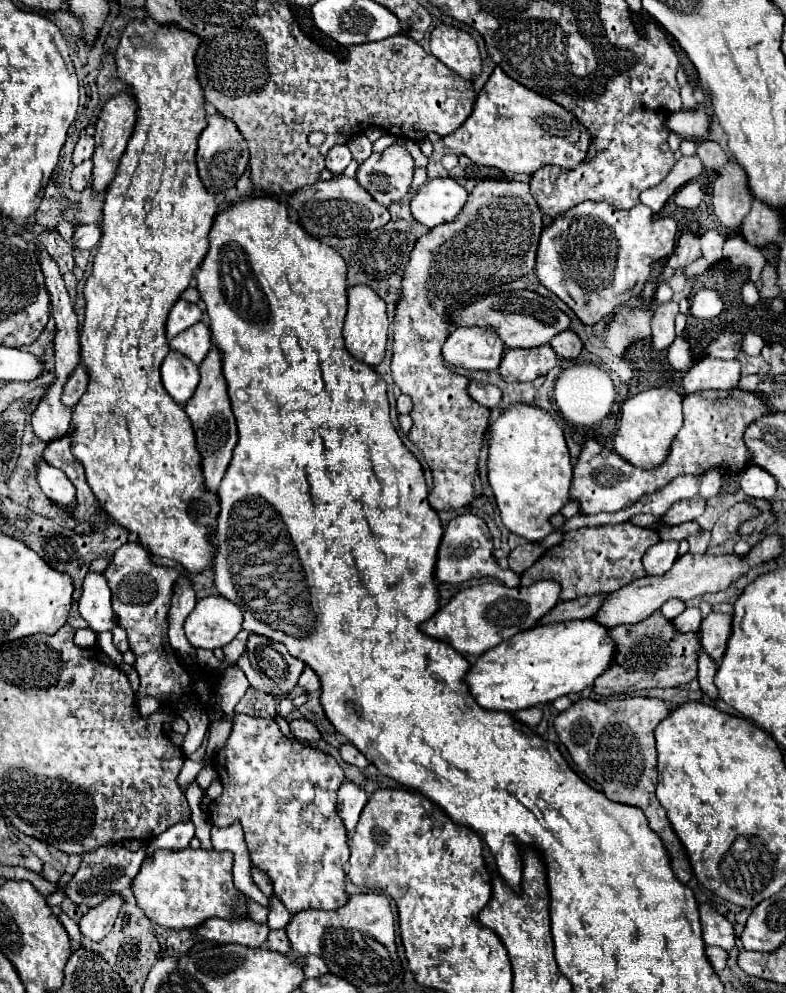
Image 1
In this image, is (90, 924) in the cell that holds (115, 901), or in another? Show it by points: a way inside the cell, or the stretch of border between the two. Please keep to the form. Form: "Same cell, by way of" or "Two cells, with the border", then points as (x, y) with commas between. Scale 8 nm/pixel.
Same cell, by way of (100, 913)

